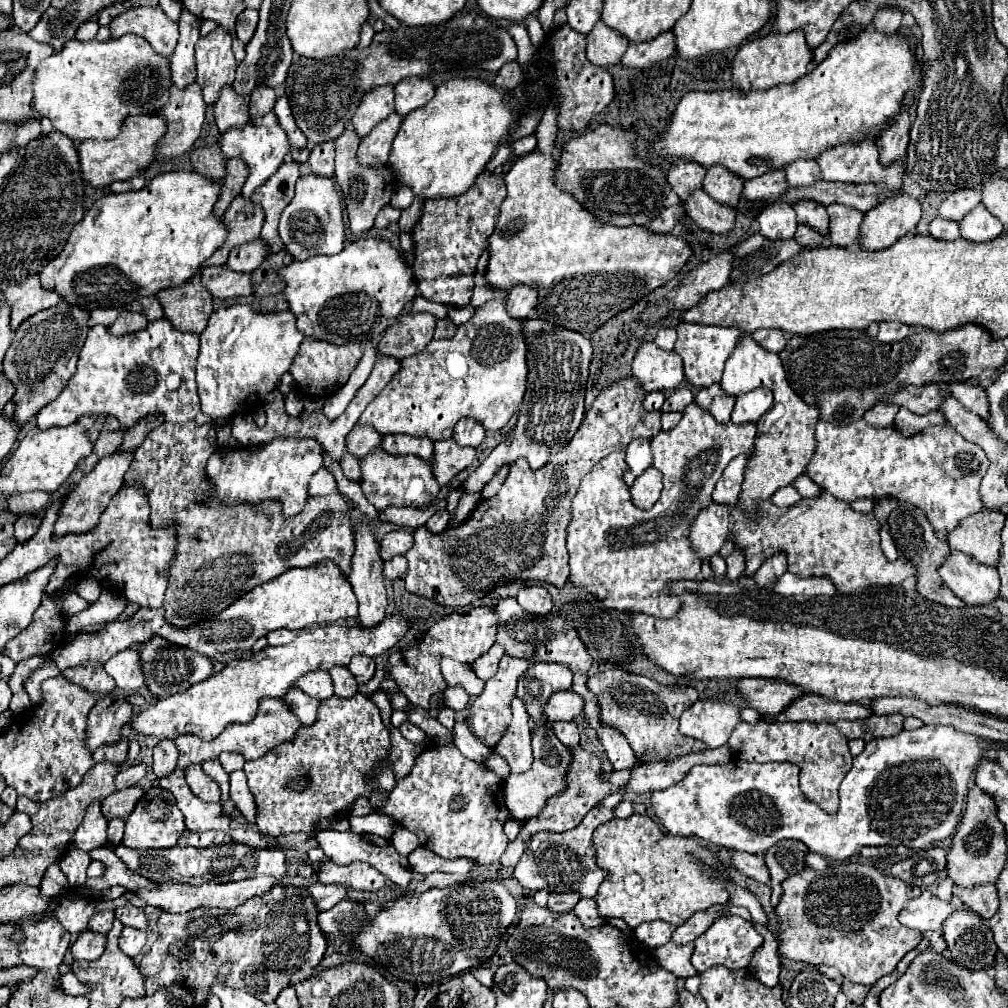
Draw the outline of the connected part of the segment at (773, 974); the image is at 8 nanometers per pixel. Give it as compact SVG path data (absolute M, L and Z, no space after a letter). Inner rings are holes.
M758 928L760 934L764 936L762 946L756 950L756 954L752 956L754 960L750 960L750 970L754 976L760 978L762 984L766 986L775 986L779 980L781 971L780 956L778 956L778 940L776 936L768 930L768 928Z

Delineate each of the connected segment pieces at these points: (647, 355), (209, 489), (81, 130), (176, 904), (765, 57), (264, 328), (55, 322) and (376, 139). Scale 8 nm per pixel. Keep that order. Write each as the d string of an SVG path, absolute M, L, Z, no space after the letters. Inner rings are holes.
M644 342L634 354L632 376L646 392L670 392L684 380L682 360L676 352L662 350L654 342Z
M164 422L162 426L158 426L156 430L152 430L144 444L134 450L134 460L124 476L124 486L142 486L148 494L148 504L152 508L152 516L150 516L150 526L152 528L162 528L162 526L174 526L176 530L176 552L174 552L174 558L170 562L170 568L168 568L168 588L166 588L166 596L164 598L180 598L180 626L188 626L188 624L196 624L200 622L202 618L208 618L208 616L214 616L218 612L222 612L226 606L230 606L230 602L234 602L236 598L240 598L244 592L252 590L254 586L260 586L268 580L274 580L276 576L280 576L282 572L294 568L294 566L312 566L320 560L332 560L334 564L338 564L338 568L342 570L344 576L350 574L352 570L352 554L354 554L354 528L352 528L352 522L350 522L350 508L348 508L348 502L338 494L328 494L328 496L318 496L318 498L308 498L304 510L296 516L284 516L282 514L282 502L280 500L262 500L258 504L250 504L250 502L244 502L244 504L238 504L238 506L226 506L226 504L218 504L216 508L214 506L208 506L206 502L210 500L212 492L214 492L214 486L210 484L208 476L206 476L206 462L210 458L210 454L214 452L214 426L212 424L202 424L198 426L196 422L188 422L188 424L182 424L182 426L174 426L174 424L168 424Z
M124 34L122 38L106 40L106 42L96 42L96 40L66 42L60 52L54 52L50 58L46 58L46 62L42 62L34 70L32 86L34 86L34 98L32 98L34 112L38 116L50 118L58 132L66 134L74 142L82 142L88 138L92 140L116 138L120 134L120 126L126 116L158 112L168 98L168 90L172 88L172 82L170 82L168 58L156 54L142 36Z
M254 876L254 878L246 878L246 880L240 880L240 882L234 882L234 884L202 884L202 886L190 886L190 884L160 884L156 890L148 892L148 890L140 890L138 896L144 898L150 906L156 906L156 908L162 908L162 910L168 910L168 912L188 912L188 910L194 910L194 908L224 908L224 910L232 910L240 904L244 904L248 898L252 896L260 896L264 894L266 890L270 890L270 886L276 884L276 878L270 878L270 876Z
M802 32L788 34L770 34L764 38L756 38L738 48L738 54L732 62L732 80L740 90L768 90L778 84L792 84L800 76L808 72L808 64L812 60L812 50L806 46Z
M244 304L216 310L200 334L196 384L202 412L212 416L212 420L220 420L264 400L278 386L282 374L288 372L302 340L304 334L296 330L290 310L282 314L258 314Z
M58 302L54 308L42 310L30 318L26 318L6 352L4 374L14 384L16 394L14 402L14 424L22 426L30 422L40 408L50 404L68 384L68 380L76 372L78 352L84 346L88 332L88 312L78 306L66 306L66 302Z
M390 114L384 118L378 126L372 128L372 132L360 140L358 146L358 162L362 166L384 166L390 154L390 142L394 140L394 134L398 132L398 126L402 122L402 116Z

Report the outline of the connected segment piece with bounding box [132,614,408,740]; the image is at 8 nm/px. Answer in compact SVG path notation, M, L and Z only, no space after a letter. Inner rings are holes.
M386 616L374 628L364 628L360 624L330 624L324 628L316 628L310 632L300 632L296 640L284 644L280 648L266 646L260 652L254 652L248 658L226 664L224 670L212 674L210 678L190 686L188 690L174 694L170 698L158 698L156 704L142 710L134 722L132 730L142 736L162 738L178 738L180 734L196 734L202 740L216 738L226 724L232 722L252 722L262 698L282 698L290 686L306 672L312 670L330 670L334 666L348 666L354 654L364 654L376 658L390 650L408 630L406 616Z

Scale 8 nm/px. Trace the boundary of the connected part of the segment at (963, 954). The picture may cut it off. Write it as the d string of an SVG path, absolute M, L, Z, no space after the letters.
M960 908L952 912L950 918L944 920L942 932L952 952L952 960L958 964L970 970L980 970L994 962L998 952L994 934L974 910Z

